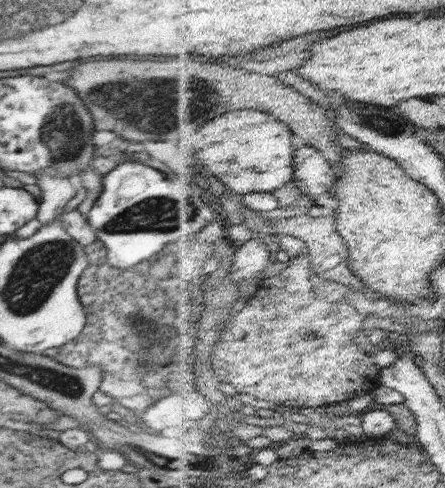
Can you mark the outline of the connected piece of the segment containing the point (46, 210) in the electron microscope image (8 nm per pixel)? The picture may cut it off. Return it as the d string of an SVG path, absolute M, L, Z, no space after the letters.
M55 167L39 171L36 178L42 195L36 218L44 226L53 223L63 207L75 197L77 190L72 185L72 179L61 177Z

